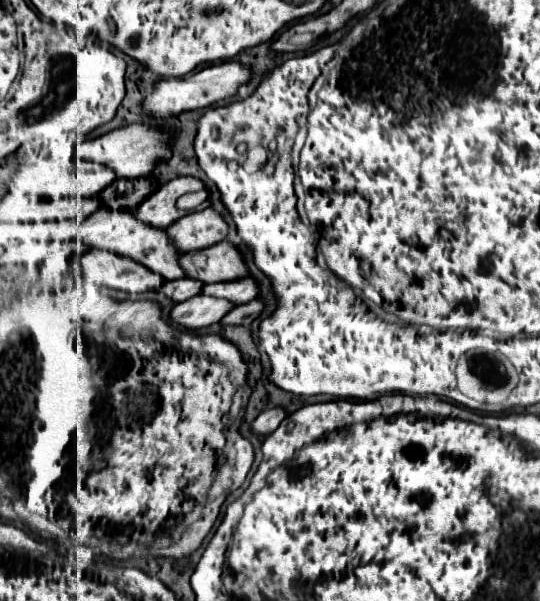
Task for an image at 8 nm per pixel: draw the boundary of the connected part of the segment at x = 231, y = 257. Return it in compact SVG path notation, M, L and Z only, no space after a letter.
M218 242L214 246L208 246L202 250L202 254L208 256L208 264L204 270L194 268L194 264L190 262L190 254L180 256L180 266L188 278L200 280L202 284L212 284L212 282L238 280L248 274L240 252L228 242Z

